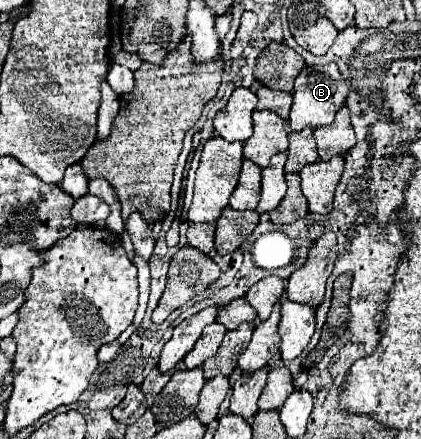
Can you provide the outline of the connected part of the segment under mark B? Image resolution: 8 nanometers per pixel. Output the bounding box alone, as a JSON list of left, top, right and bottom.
[290,63,348,131]

